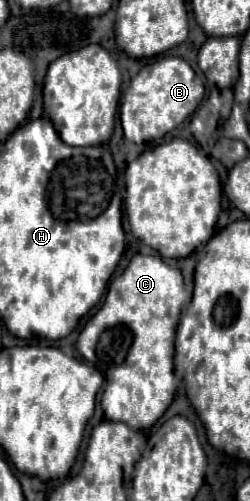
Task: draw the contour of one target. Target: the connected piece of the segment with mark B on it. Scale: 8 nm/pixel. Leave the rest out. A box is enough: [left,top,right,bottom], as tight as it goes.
[121,56,205,144]

